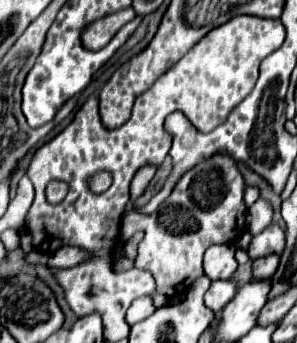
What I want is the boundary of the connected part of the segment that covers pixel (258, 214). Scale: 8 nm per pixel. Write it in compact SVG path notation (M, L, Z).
M258 199L247 209L246 229L254 236L271 224L273 209L264 199Z

